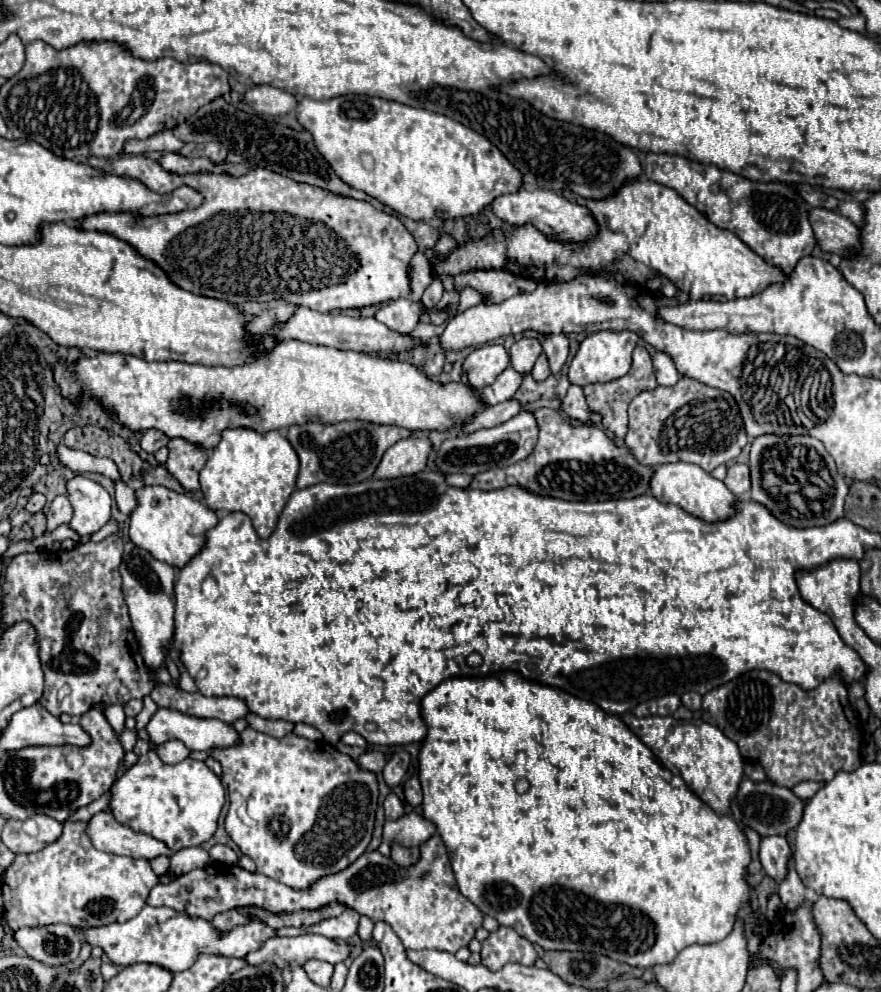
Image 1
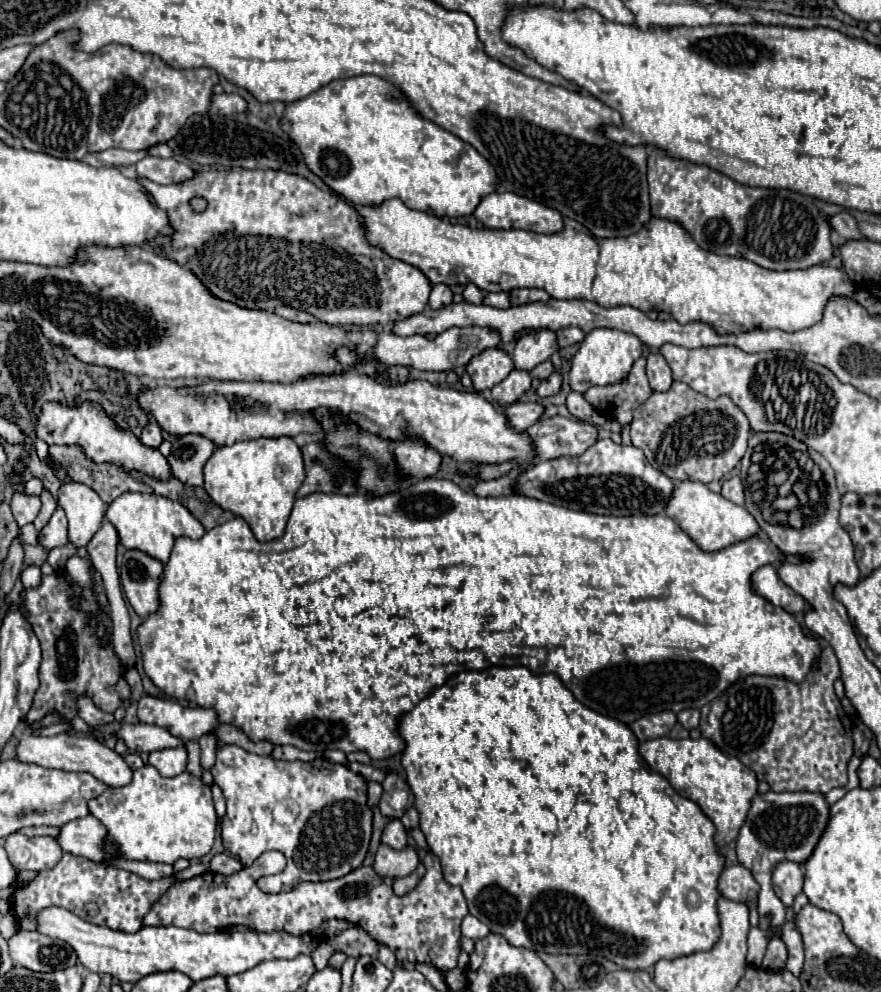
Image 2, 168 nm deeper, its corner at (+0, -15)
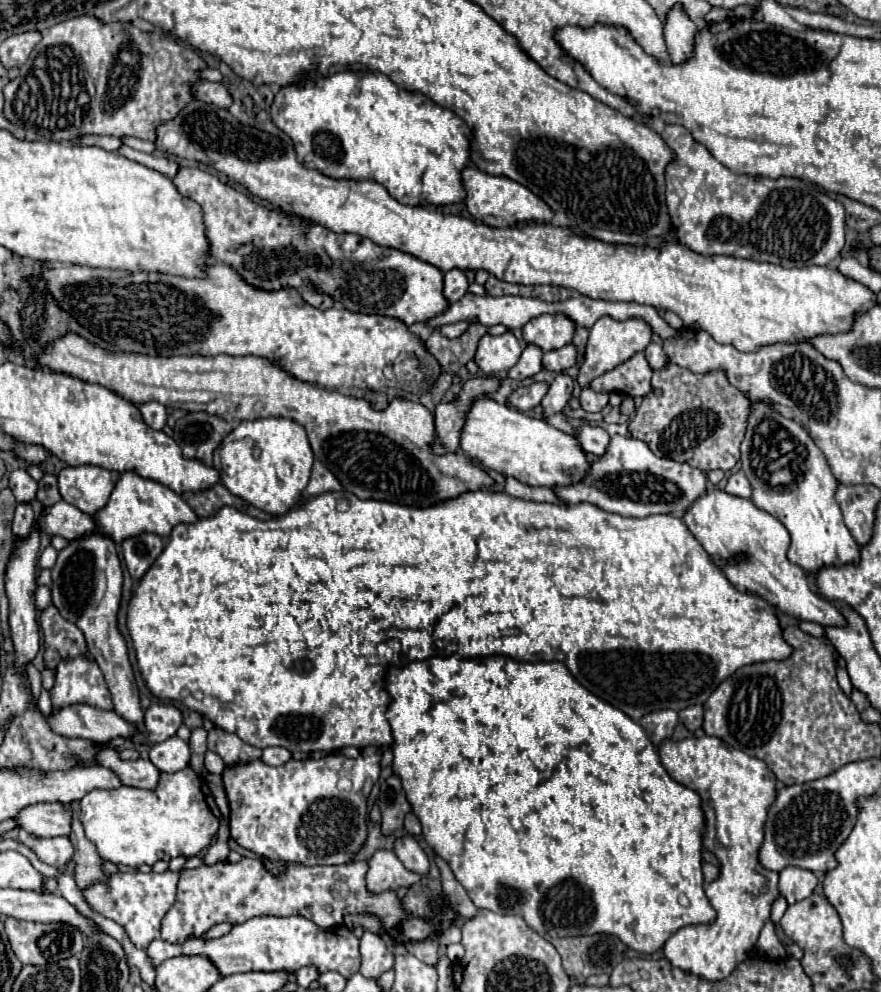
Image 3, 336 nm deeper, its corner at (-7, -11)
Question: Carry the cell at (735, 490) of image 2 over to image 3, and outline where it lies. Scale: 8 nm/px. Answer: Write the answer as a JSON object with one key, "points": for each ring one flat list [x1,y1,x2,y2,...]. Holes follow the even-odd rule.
{"points":[[743,472,731,474,727,480,727,486,725,486,725,492,739,496,739,498,751,498,751,486,749,486,749,480,745,478,745,474]]}

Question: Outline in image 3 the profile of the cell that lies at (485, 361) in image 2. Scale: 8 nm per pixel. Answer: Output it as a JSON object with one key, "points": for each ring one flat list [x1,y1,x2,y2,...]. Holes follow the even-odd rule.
{"points":[[505,332,501,336,485,334,479,340,475,362,483,374,499,374,511,370,517,364,521,352,523,348,513,332]]}

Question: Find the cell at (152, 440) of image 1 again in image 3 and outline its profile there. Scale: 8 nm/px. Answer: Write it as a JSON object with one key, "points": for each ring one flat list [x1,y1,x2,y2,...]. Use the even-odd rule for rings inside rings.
{"points":[[147,402,147,404,143,404,141,408,141,414,143,414,143,420,147,422,147,424,151,424,151,428,163,428,165,426,165,420,167,420,167,410,165,410,165,406,163,404,159,404,159,402]]}

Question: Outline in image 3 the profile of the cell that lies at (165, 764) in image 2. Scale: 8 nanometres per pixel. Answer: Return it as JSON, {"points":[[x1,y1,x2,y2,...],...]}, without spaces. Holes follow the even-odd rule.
{"points":[[171,736,165,742,155,744,149,750,149,758,161,772,177,772,189,764,191,752,189,752,189,746,181,738]]}

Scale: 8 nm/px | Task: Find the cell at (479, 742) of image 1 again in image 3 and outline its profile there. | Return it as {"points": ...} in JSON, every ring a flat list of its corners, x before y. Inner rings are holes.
{"points":[[433,656,421,662,409,662,407,666,389,666,385,690,393,698,387,708,387,720,393,730,393,772,401,780,411,810,423,826,427,844,449,864,477,908,487,908,497,914,521,912,535,932,543,936,547,932,551,938,601,932,615,934,641,954,657,952,667,938,683,926,709,924,715,920,715,910,705,896,701,874,703,810,699,808,699,796,667,776,655,746,635,720,585,690,563,662,517,662,507,656]]}

